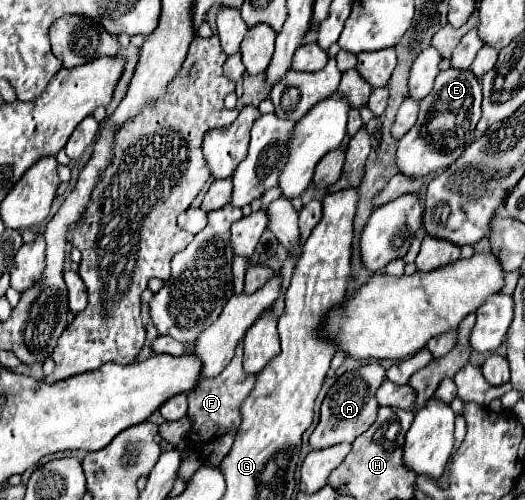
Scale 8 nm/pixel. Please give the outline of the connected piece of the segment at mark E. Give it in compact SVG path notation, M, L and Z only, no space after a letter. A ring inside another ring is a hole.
M449 68L449 70L443 70L439 72L439 76L435 78L435 86L433 90L419 102L419 118L417 122L413 124L413 130L409 130L399 142L397 142L397 154L395 154L395 164L399 168L401 174L409 176L409 178L421 178L421 176L431 176L435 174L437 170L443 170L443 168L449 168L463 152L465 148L475 140L475 126L481 118L481 84L479 80L471 74L471 70L455 70L455 68ZM441 112L451 112L455 114L455 128L451 132L437 132L433 134L433 138L429 138L427 134L427 126L429 122L441 114Z

